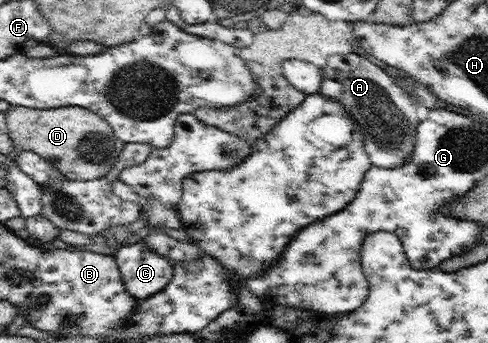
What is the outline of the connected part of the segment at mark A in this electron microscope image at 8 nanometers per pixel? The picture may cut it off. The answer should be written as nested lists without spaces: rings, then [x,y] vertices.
[[[347,53],[345,55],[333,55],[329,56],[325,66],[322,67],[323,71],[323,82],[321,83],[320,93],[326,96],[326,99],[335,99],[338,100],[338,103],[341,103],[343,107],[346,108],[347,114],[351,115],[353,119],[356,120],[357,124],[360,126],[360,130],[364,136],[364,147],[365,152],[369,155],[370,161],[372,165],[376,167],[383,168],[397,168],[401,166],[403,163],[408,161],[408,158],[412,155],[411,151],[413,150],[415,141],[416,141],[416,132],[418,128],[419,119],[417,118],[417,103],[414,98],[405,91],[405,89],[399,87],[391,76],[387,75],[383,68],[373,64],[367,58],[362,57],[357,53]]]

